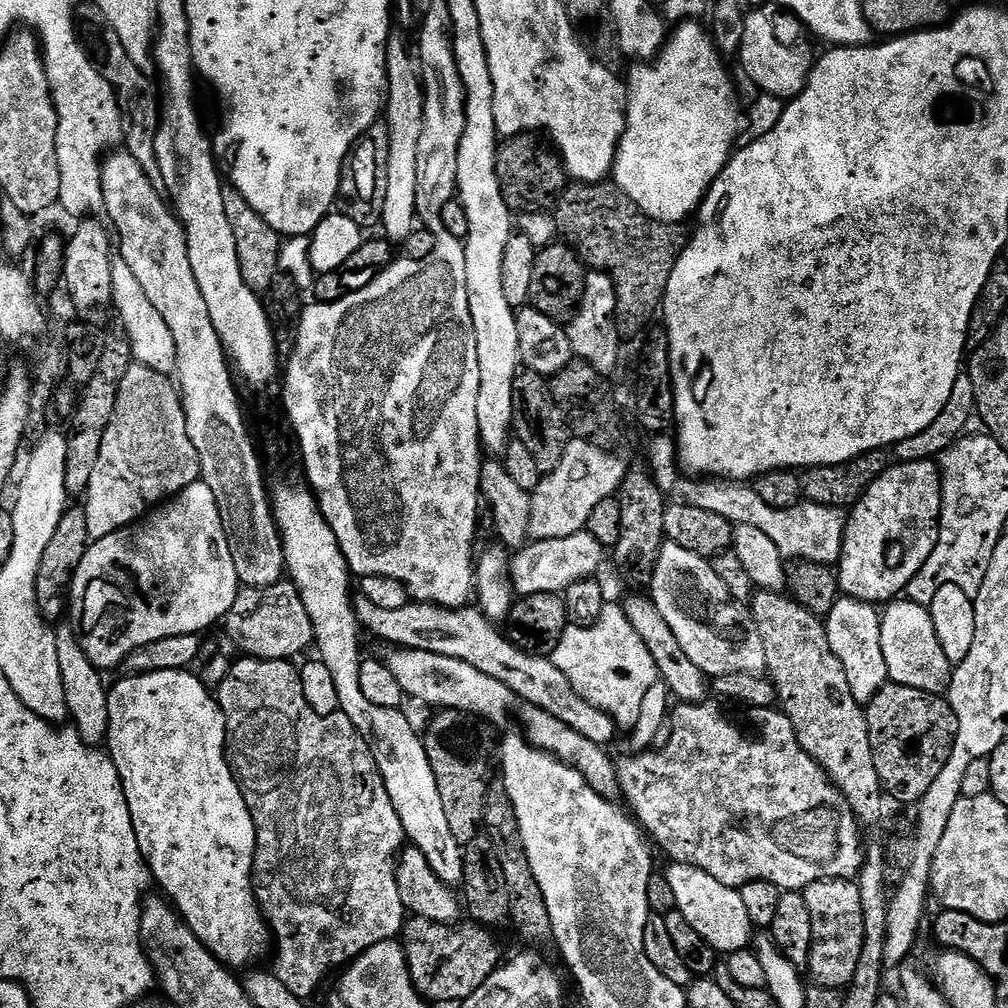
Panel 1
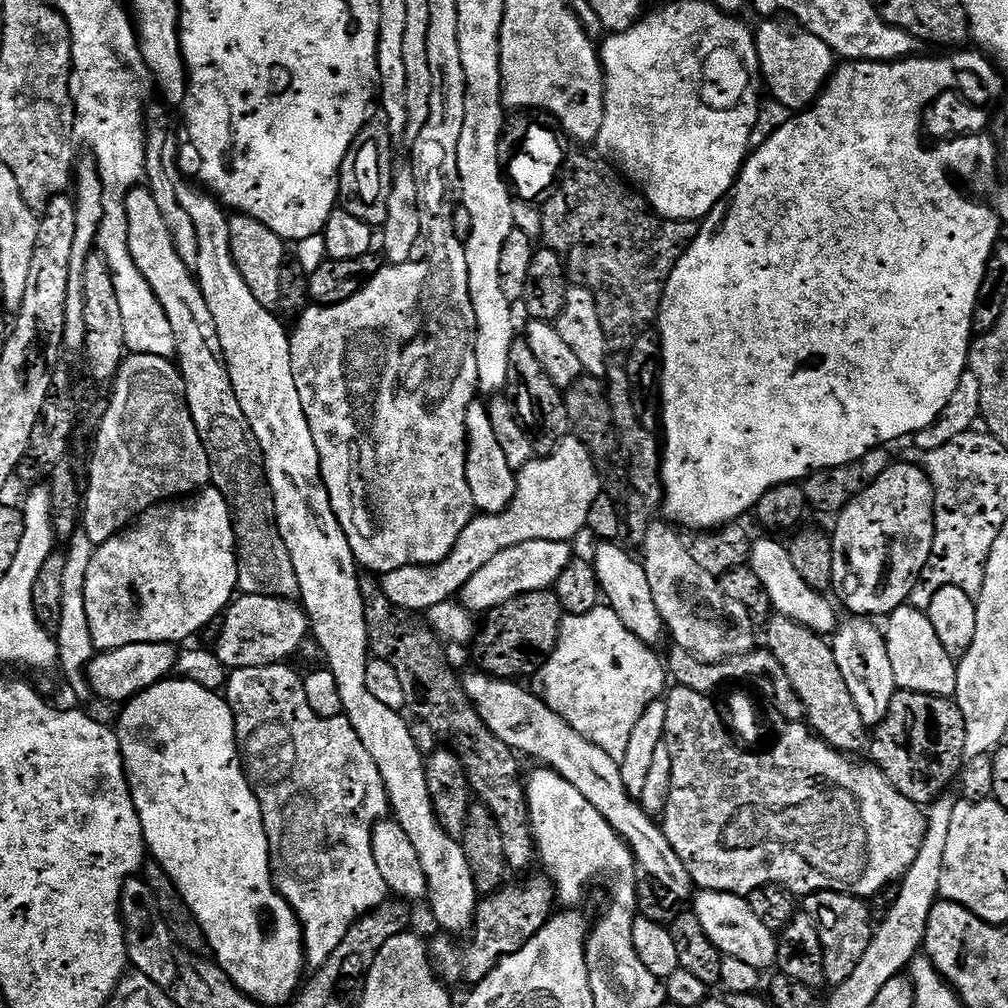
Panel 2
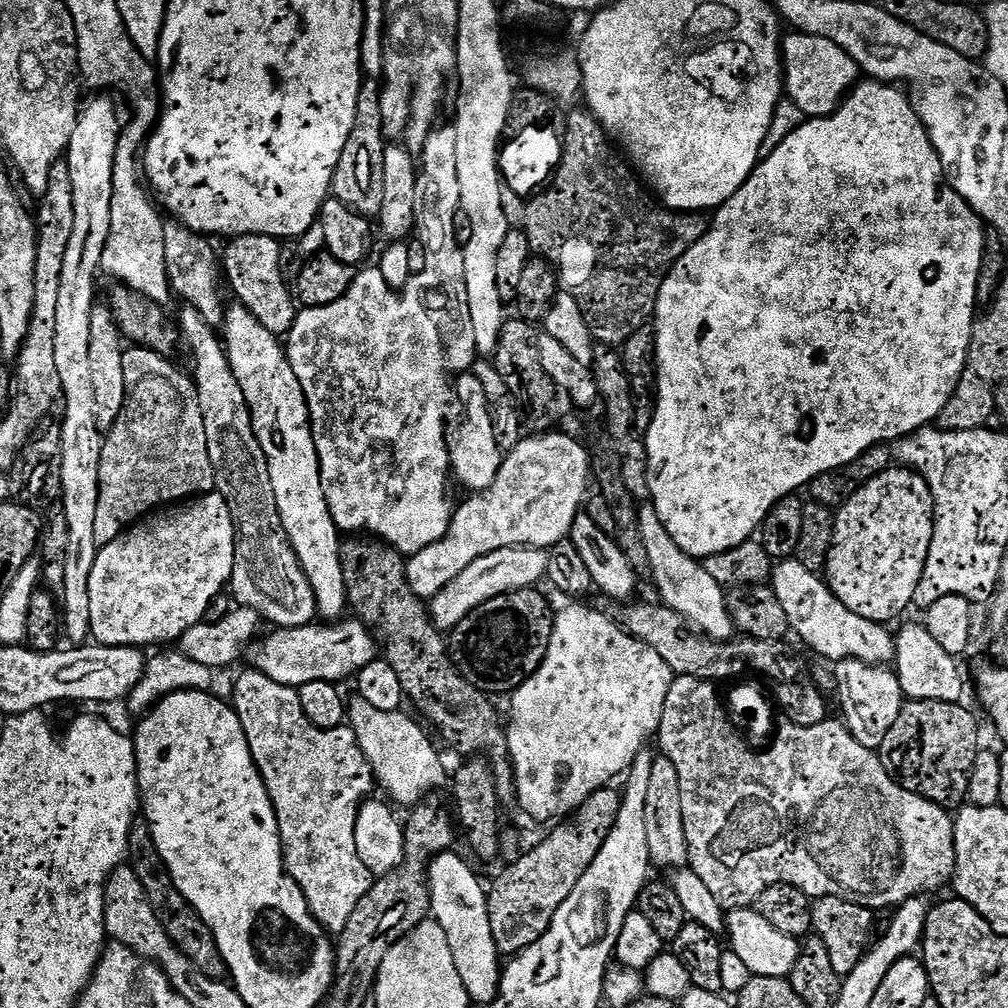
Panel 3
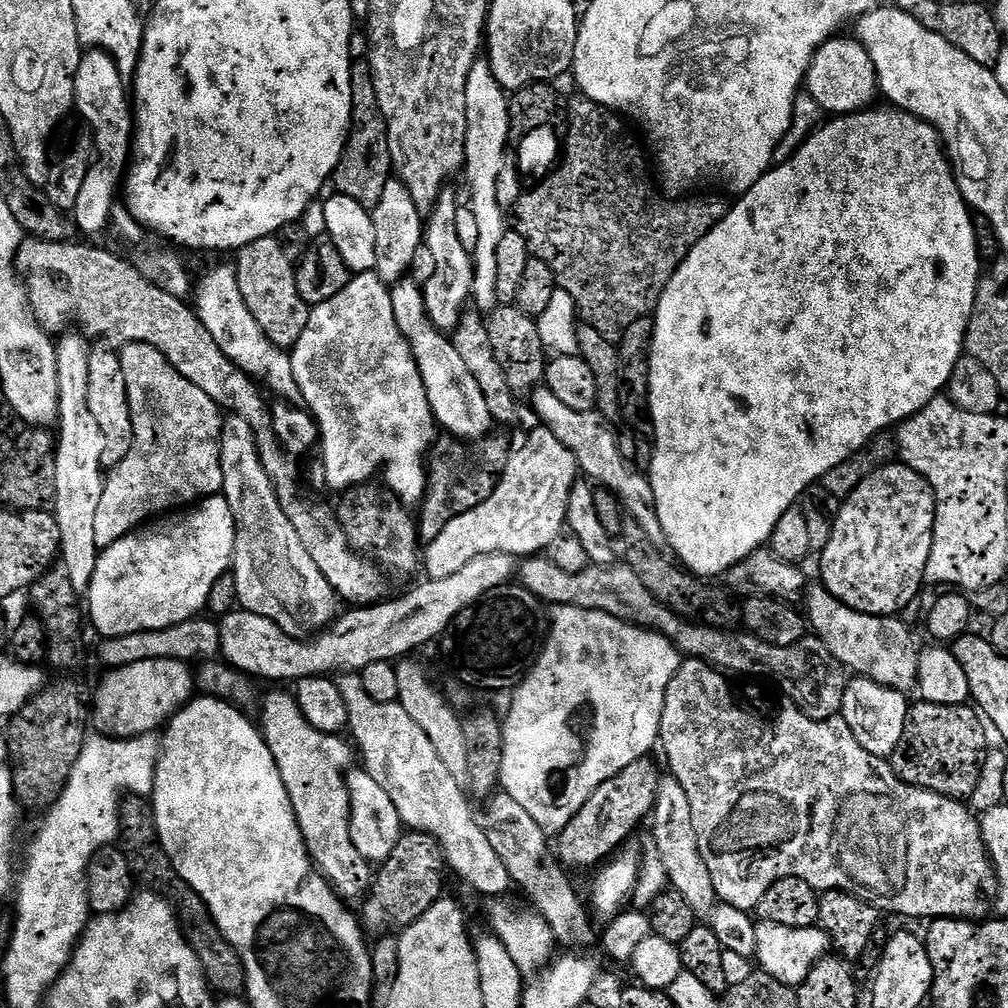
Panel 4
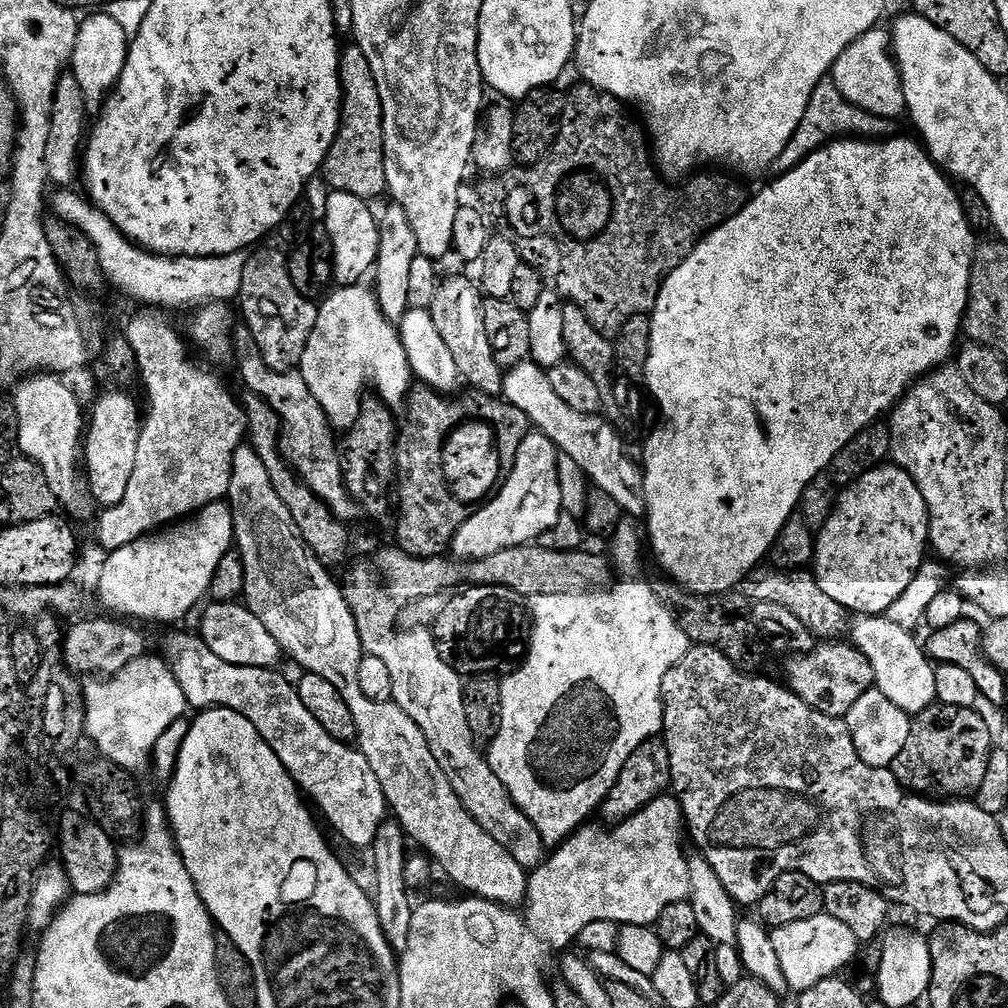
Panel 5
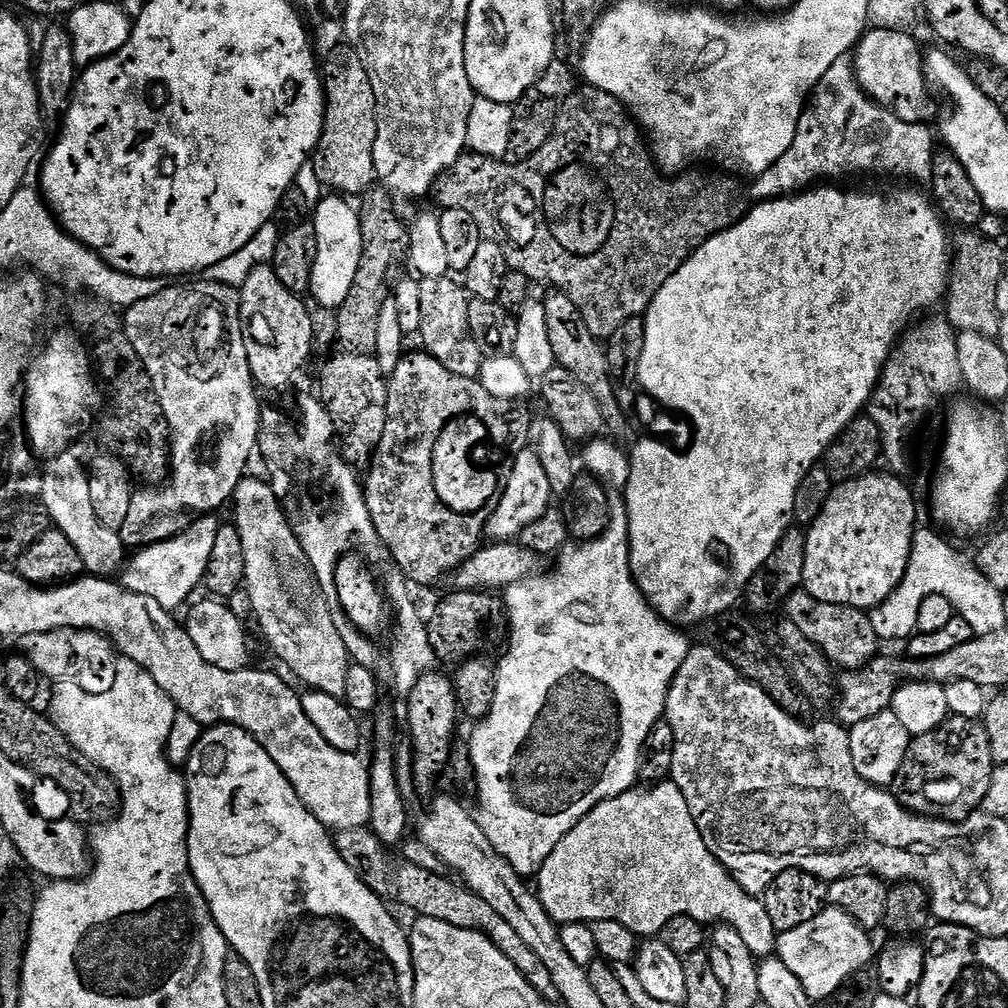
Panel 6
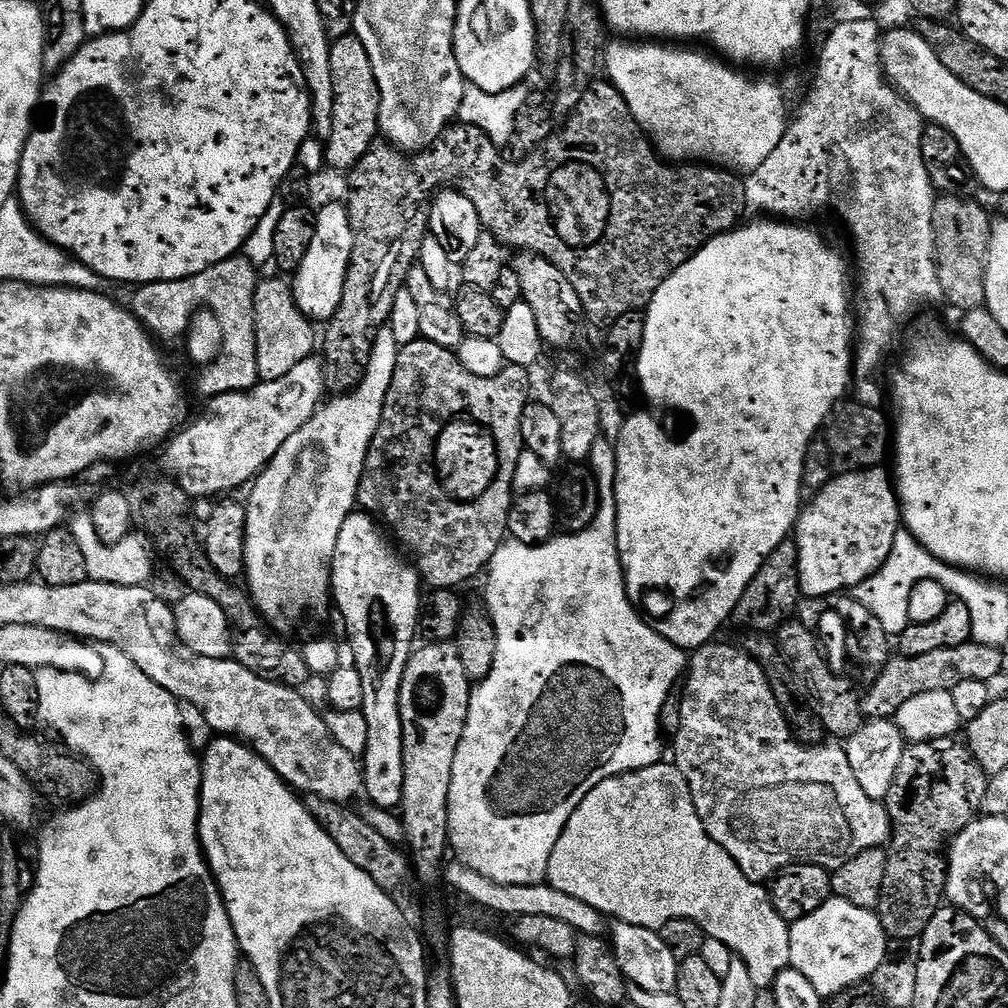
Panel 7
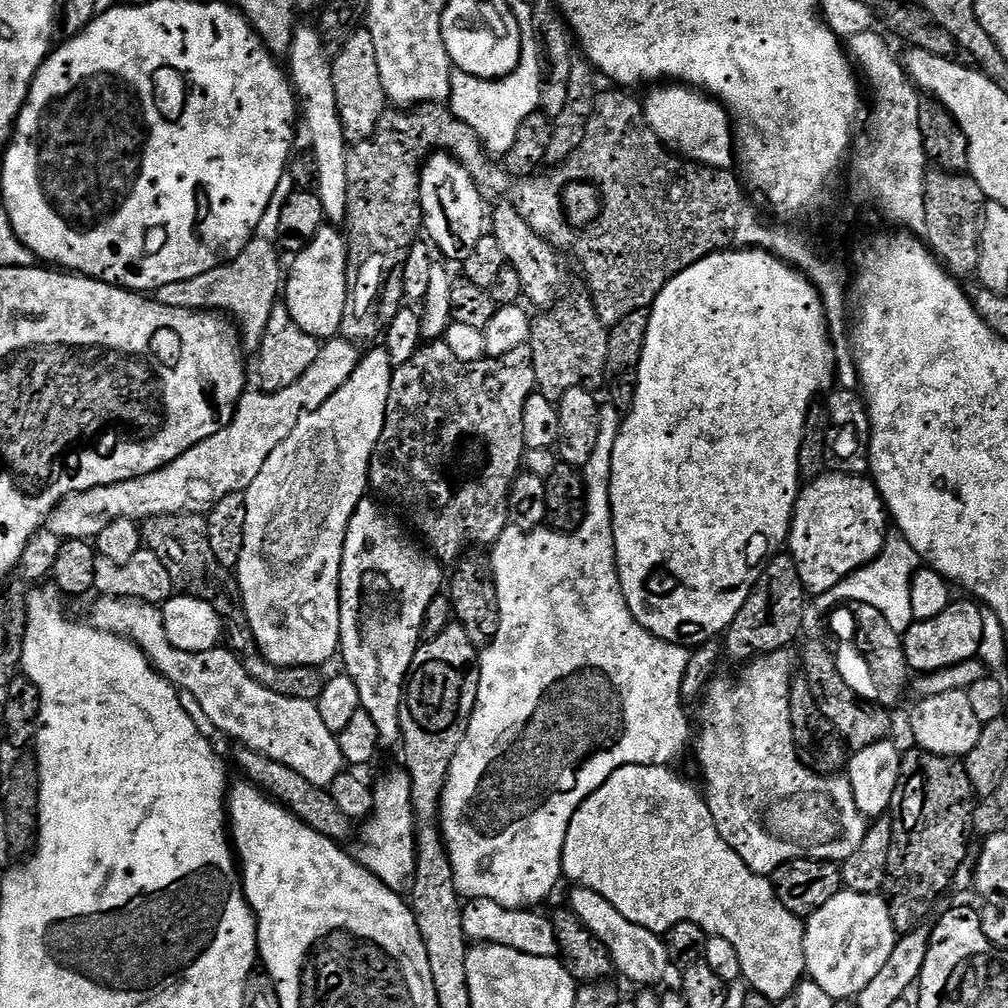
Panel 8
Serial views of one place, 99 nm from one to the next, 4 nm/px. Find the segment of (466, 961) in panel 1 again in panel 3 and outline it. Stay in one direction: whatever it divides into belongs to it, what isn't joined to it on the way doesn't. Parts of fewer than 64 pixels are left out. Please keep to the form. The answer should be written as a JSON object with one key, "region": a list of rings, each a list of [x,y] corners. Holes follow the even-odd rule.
{"region":[[[605,786],[587,796],[569,824],[558,825],[545,840],[538,841],[529,852],[522,853],[509,868],[502,869],[492,888],[490,884],[487,889],[490,930],[501,957],[515,956],[546,934],[554,914],[558,914],[558,906],[570,898],[574,886],[578,886],[578,878],[582,878],[590,862],[598,858],[602,842],[606,842],[610,830],[614,830],[614,822],[618,822],[622,796],[614,789]]]}

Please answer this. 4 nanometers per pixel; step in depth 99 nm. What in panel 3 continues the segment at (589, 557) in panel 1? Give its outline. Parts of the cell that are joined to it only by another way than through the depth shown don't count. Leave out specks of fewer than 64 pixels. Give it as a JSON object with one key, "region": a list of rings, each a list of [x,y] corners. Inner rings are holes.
{"region":[[[503,548],[494,550],[466,566],[454,582],[450,582],[441,590],[437,596],[430,601],[430,615],[437,628],[441,630],[451,630],[470,614],[482,602],[490,602],[490,598],[498,598],[498,594],[506,594],[514,590],[531,588],[539,585],[539,580],[543,581],[548,575],[548,554],[542,548]]]}

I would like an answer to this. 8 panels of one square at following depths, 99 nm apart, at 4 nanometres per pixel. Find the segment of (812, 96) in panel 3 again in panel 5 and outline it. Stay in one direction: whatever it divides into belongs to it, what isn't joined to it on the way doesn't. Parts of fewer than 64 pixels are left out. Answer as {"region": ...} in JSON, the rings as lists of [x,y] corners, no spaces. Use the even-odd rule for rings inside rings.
{"region":[[[883,27],[871,28],[862,34],[836,59],[832,67],[830,79],[838,86],[842,98],[862,110],[875,116],[897,118],[904,116],[906,105],[904,103],[904,86],[900,81],[900,70],[896,67],[895,59],[891,53],[892,38]]]}

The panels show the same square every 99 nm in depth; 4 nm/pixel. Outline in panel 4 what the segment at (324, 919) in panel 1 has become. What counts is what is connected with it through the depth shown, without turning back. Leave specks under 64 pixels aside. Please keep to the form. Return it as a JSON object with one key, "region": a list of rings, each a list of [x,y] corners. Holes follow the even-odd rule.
{"region":[[[291,691],[272,692],[265,698],[260,708],[258,727],[270,746],[270,754],[274,754],[282,782],[286,782],[286,794],[290,794],[300,833],[315,871],[345,901],[352,902],[355,896],[363,897],[374,879],[374,868],[366,858],[362,858],[362,854],[358,854],[358,846],[354,846],[354,838],[350,838],[352,811],[347,775],[353,767],[353,745],[347,739],[344,741],[343,735],[314,730],[314,726],[306,722]]]}

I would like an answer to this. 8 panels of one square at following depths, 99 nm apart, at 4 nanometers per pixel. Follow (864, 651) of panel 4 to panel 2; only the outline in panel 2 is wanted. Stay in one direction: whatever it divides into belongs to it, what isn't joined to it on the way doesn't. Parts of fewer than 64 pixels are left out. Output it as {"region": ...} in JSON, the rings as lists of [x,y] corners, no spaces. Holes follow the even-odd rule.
{"region":[[[757,539],[752,545],[750,566],[754,570],[754,574],[758,574],[762,586],[766,586],[766,594],[770,594],[773,613],[790,618],[821,634],[835,633],[838,627],[837,605],[831,599],[828,601],[827,595],[814,590],[802,580],[802,574],[798,574],[798,570],[794,570],[794,562],[790,562],[790,554],[783,543],[779,544],[776,540]]]}

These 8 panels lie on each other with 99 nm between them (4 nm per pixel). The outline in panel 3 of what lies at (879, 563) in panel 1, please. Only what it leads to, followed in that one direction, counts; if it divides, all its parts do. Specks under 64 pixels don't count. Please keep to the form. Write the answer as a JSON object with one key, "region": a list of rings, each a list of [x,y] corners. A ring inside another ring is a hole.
{"region":[[[893,466],[886,469],[878,478],[870,478],[855,494],[850,497],[836,512],[836,525],[834,526],[834,538],[832,549],[828,555],[828,566],[826,569],[826,583],[832,589],[833,594],[854,614],[866,618],[870,622],[878,622],[885,626],[891,625],[891,620],[896,620],[909,607],[913,607],[918,590],[918,582],[922,582],[922,570],[926,566],[926,558],[930,554],[930,542],[934,534],[934,522],[936,521],[936,507],[934,498],[927,480],[919,472],[903,466]]]}

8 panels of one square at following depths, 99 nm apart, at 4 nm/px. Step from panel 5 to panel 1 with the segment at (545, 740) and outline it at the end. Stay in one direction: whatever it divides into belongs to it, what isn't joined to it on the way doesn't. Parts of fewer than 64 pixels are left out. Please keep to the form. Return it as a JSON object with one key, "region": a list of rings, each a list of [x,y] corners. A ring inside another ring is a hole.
{"region":[[[605,603],[602,618],[588,628],[569,626],[550,658],[554,666],[570,678],[570,686],[574,686],[590,706],[608,712],[620,730],[631,730],[638,722],[642,702],[658,678],[654,658],[650,658],[646,642],[638,638],[638,630],[630,626],[619,603]]]}

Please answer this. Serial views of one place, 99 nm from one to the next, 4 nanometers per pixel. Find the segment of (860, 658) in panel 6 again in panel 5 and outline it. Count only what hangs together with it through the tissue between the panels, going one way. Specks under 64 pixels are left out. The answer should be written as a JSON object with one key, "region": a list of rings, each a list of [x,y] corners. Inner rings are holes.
{"region":[[[760,566],[748,573],[738,589],[741,596],[748,601],[761,604],[770,602],[774,606],[783,606],[795,614],[800,621],[814,634],[817,641],[832,642],[849,631],[850,613],[847,608],[838,606],[834,598],[822,594],[822,590],[816,585],[816,577],[808,570],[773,570],[768,566]]]}

